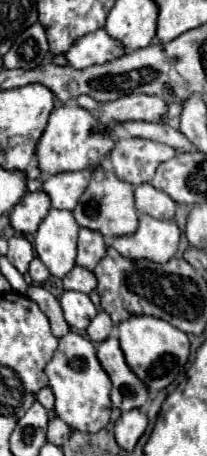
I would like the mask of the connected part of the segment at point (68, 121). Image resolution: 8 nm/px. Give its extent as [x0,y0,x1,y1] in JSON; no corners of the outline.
[36,106,114,174]

